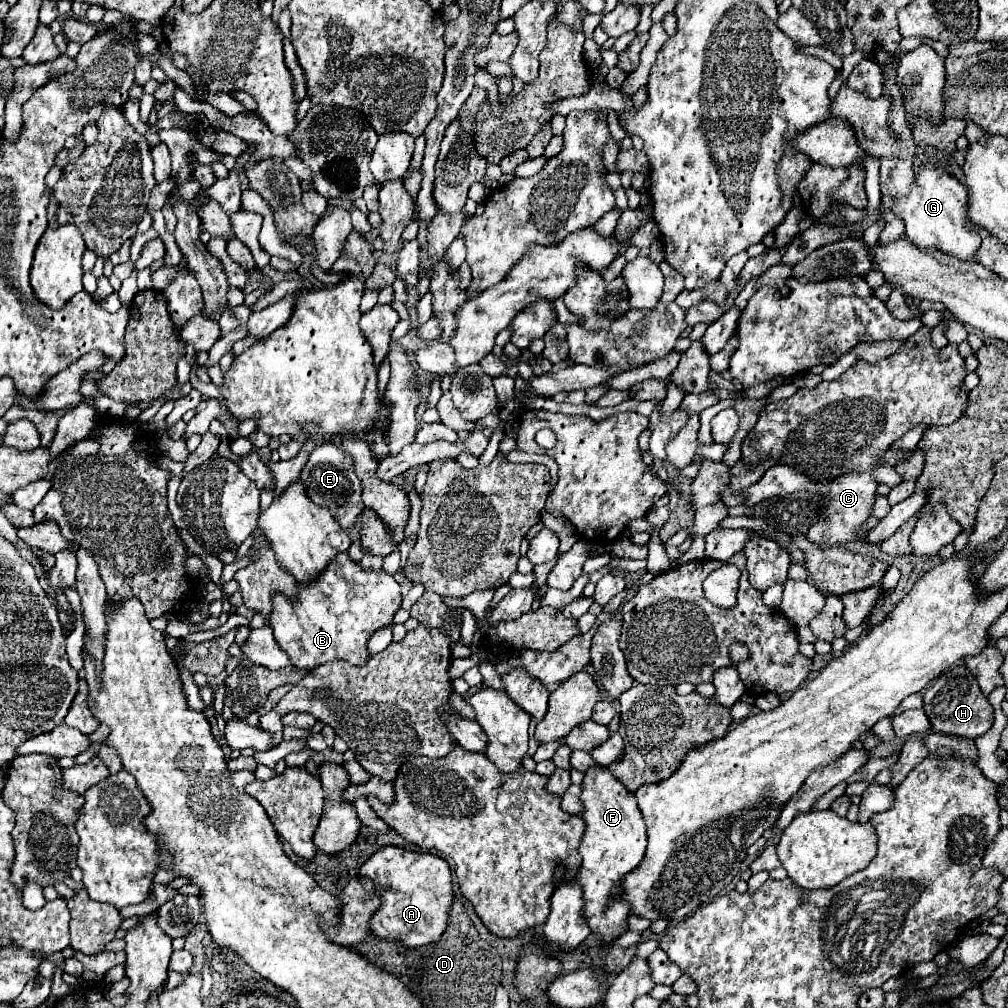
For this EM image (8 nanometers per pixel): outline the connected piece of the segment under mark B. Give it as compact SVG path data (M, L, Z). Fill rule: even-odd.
M347 551L339 553L327 565L327 569L317 575L317 579L309 583L299 583L297 587L299 589L293 599L283 593L273 593L271 595L273 609L269 615L269 625L275 633L275 639L279 641L281 649L291 657L291 663L297 669L313 669L317 665L323 665L335 659L345 659L345 661L353 661L353 665L361 665L369 657L367 639L371 637L371 633L391 625L395 611L401 607L399 583L385 571L363 569L361 563L353 561Z

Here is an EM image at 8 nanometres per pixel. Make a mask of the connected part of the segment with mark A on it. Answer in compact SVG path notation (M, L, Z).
M385 845L363 863L361 875L373 881L375 893L381 899L379 909L369 919L369 927L375 935L389 937L411 949L435 943L435 939L441 937L453 903L451 869L443 857Z

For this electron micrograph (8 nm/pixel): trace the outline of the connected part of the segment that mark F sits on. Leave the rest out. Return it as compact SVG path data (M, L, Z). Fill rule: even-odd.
M593 765L585 771L581 803L585 835L579 845L583 863L577 873L577 881L581 883L585 893L585 917L593 933L601 935L605 941L613 941L627 925L629 907L623 901L613 901L611 893L619 885L617 881L621 881L629 871L633 871L645 855L645 821L637 807L635 795L629 793L625 785L619 783L619 779L603 765Z

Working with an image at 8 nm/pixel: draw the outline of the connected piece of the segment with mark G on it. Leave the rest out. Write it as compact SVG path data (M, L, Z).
M919 167L911 193L905 201L895 203L895 215L903 219L907 237L917 247L933 247L959 261L975 261L975 253L981 247L981 237L975 233L975 223L969 217L967 187L941 167Z

